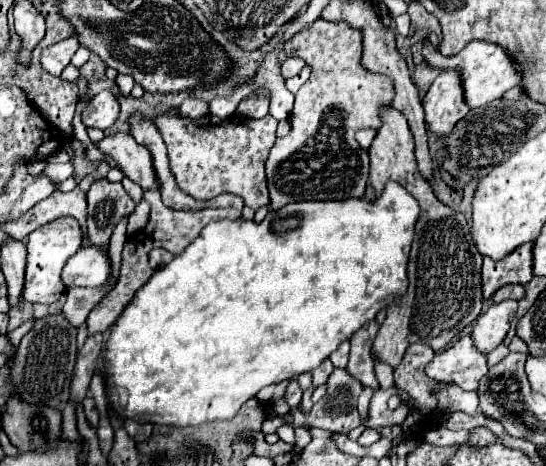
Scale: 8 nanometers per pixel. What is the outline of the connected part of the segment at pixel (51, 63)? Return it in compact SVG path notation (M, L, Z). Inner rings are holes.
M73 37L65 39L61 43L55 43L47 49L43 49L40 59L41 65L50 74L59 76L63 69L69 65L69 61L77 49L79 49L79 43Z

